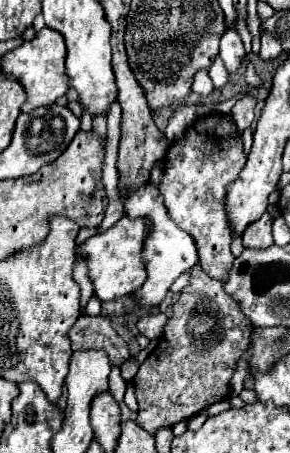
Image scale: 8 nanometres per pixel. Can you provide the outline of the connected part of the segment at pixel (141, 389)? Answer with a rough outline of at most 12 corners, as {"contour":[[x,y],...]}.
{"contour":[[200,266],[136,374],[148,434],[230,394],[250,320]]}

